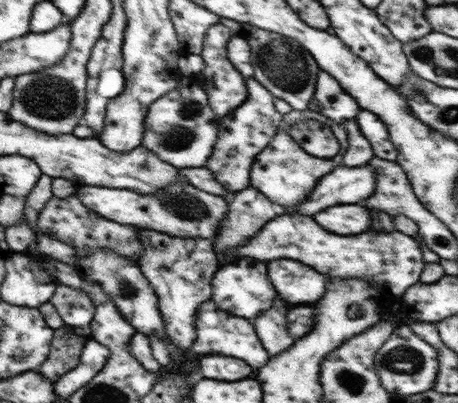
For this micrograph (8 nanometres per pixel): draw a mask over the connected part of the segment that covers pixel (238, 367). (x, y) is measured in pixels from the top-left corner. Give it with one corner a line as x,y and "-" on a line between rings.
209,355
201,359
199,371
207,379
219,379
219,381
239,381
243,377
251,377
253,369
235,357
219,357

